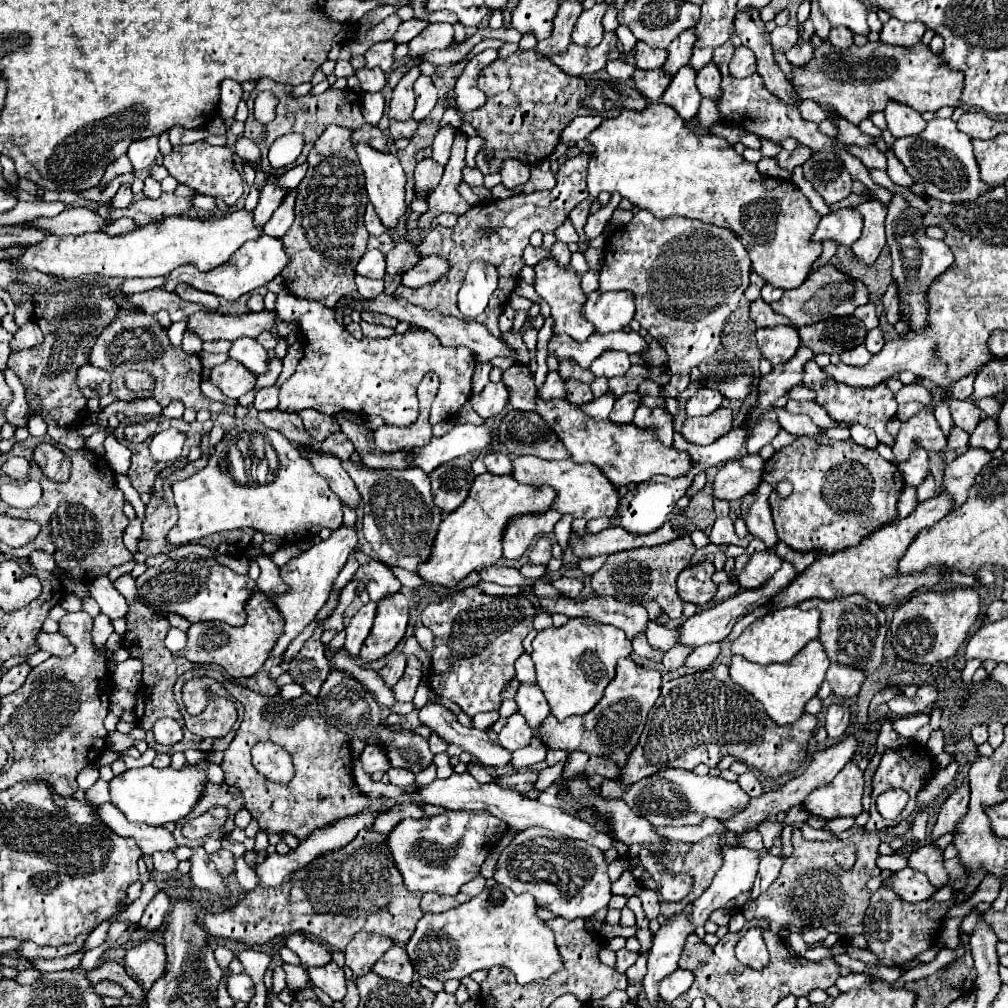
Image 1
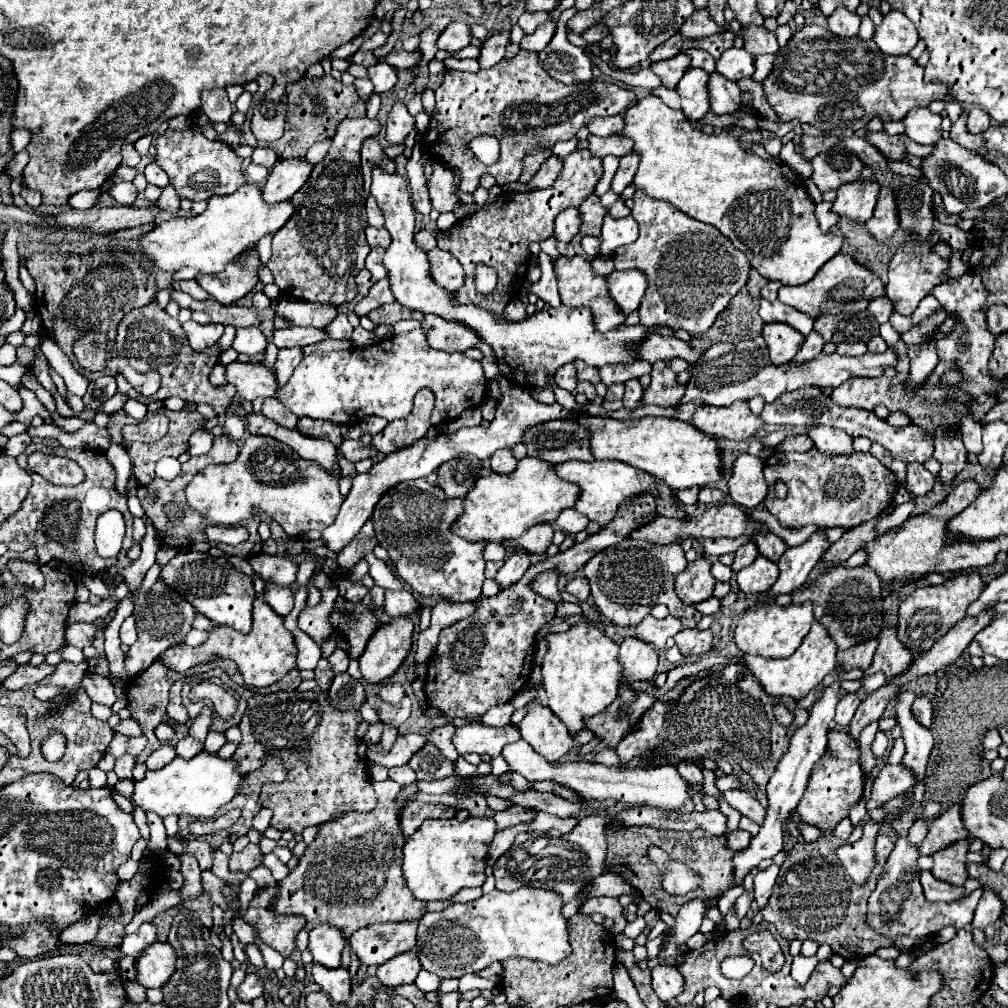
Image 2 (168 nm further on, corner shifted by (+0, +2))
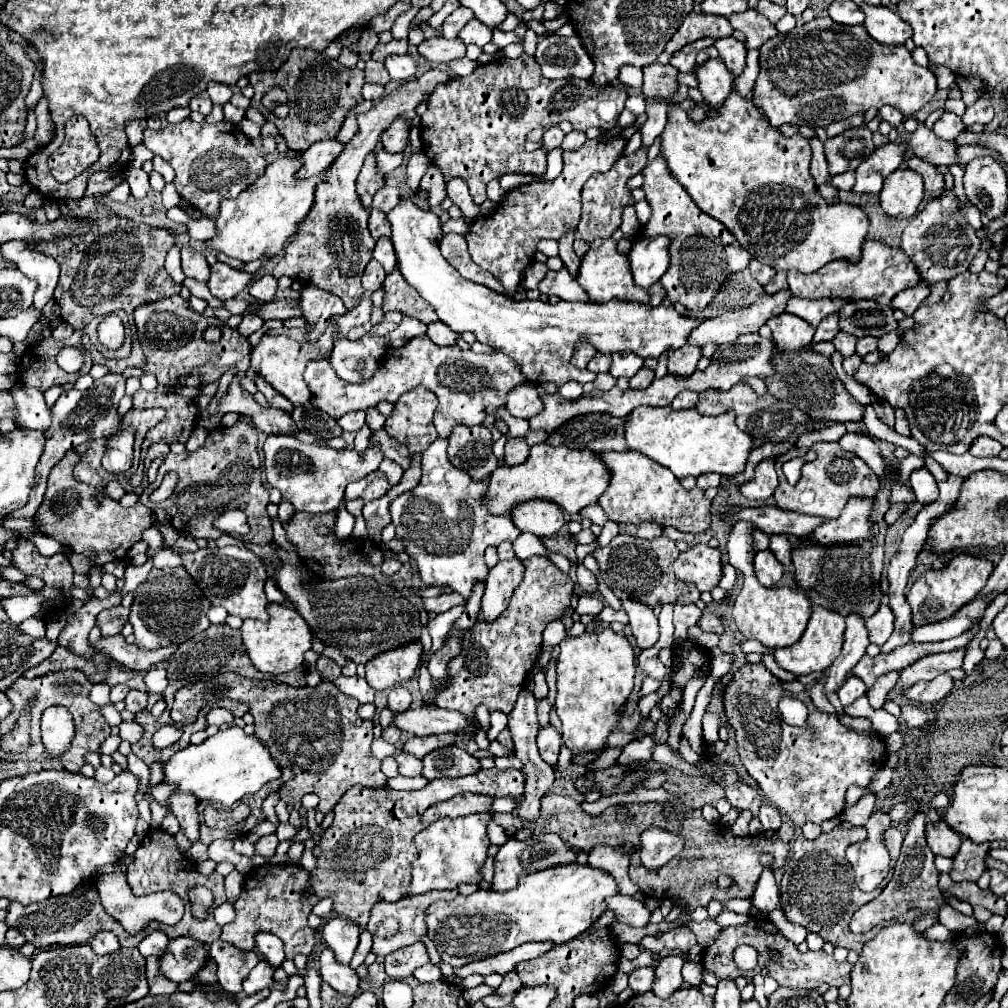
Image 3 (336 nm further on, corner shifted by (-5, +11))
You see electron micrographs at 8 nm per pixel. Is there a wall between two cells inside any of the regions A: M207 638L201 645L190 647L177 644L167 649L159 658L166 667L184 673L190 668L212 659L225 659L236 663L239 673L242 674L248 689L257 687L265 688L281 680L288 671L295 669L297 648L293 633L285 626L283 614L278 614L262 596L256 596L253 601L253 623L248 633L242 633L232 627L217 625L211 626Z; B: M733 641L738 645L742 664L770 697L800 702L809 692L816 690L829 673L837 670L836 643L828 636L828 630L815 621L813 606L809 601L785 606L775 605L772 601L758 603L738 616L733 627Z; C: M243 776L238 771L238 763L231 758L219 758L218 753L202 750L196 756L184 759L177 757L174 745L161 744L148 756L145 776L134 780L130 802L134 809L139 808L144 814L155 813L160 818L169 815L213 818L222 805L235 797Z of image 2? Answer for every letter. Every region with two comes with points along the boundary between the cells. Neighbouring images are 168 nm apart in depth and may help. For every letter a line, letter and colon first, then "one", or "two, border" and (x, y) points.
A: one
B: two, border (815, 621), (795, 651), (785, 657), (765, 658), (755, 654), (741, 654)
C: two, border (176, 757), (159, 768), (147, 770)

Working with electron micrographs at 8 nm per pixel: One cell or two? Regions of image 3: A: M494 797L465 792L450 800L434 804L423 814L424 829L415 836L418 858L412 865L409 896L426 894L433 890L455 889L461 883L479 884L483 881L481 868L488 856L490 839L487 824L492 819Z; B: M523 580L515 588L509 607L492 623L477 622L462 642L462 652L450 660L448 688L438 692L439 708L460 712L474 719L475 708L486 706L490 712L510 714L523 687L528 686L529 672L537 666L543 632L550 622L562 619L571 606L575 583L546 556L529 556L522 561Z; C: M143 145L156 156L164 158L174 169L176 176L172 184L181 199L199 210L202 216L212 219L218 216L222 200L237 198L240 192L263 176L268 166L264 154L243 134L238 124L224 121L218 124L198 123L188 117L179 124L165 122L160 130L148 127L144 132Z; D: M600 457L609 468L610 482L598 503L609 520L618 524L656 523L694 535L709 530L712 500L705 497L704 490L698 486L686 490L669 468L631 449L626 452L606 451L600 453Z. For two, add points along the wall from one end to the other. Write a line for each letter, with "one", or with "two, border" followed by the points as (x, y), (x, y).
A: two, border (490, 814), (488, 812), (478, 812), (457, 817), (445, 816), (428, 823), (424, 827)
B: one
C: one
D: one

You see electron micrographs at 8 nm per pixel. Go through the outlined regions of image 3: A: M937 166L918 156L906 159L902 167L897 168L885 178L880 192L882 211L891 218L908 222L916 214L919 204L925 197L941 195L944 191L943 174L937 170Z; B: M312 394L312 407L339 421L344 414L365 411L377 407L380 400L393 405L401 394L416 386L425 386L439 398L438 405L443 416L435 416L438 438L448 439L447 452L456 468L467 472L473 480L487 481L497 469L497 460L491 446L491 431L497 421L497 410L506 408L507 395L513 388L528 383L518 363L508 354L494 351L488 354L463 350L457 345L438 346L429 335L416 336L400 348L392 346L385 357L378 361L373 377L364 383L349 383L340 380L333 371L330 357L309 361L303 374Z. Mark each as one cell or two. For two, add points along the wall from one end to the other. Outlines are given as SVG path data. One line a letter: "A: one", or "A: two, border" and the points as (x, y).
A: two, border (903, 166), (916, 171), (921, 176), (927, 196)
B: two, border (489, 431), (483, 425), (468, 427), (457, 424), (447, 436), (448, 438)

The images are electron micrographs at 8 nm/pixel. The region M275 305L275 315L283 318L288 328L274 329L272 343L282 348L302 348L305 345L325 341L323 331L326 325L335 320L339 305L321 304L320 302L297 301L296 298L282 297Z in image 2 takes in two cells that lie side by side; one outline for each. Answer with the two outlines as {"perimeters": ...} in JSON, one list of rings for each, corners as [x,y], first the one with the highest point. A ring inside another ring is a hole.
{"perimeters":[[[[282,297],[275,305],[275,315],[283,318],[292,327],[315,327],[325,329],[338,314],[339,305],[320,302],[297,301]]],[[[292,327],[285,329],[274,329],[272,335],[272,343],[282,348],[302,348],[305,345],[319,343],[325,341],[327,335],[321,329],[315,327]]]]}

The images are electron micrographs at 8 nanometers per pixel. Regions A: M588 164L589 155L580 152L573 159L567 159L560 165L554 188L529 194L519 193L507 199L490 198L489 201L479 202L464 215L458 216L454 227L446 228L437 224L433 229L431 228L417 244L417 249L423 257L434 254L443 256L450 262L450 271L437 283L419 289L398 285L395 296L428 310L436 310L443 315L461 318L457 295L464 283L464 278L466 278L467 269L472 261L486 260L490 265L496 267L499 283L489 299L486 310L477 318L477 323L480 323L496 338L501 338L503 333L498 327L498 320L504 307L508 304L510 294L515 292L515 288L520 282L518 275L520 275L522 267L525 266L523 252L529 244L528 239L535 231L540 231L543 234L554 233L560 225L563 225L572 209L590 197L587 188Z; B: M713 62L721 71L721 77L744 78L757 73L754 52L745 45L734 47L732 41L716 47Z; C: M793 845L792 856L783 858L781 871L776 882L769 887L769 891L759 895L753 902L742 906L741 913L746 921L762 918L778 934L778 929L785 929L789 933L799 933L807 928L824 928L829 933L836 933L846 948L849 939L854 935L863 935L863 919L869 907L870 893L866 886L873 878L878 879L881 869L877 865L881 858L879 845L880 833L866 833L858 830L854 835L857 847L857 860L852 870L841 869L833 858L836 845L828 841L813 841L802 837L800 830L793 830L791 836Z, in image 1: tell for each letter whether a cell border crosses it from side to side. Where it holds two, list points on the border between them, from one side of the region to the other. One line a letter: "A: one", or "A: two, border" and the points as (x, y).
A: one
B: two, border (735, 48), (728, 63), (730, 75)
C: one

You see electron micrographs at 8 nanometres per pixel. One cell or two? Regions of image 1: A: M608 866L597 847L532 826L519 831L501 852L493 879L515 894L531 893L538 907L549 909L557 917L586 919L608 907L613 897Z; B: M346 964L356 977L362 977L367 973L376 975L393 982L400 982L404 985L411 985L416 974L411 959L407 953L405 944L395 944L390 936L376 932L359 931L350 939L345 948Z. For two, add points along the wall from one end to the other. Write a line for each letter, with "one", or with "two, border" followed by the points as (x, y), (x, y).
A: one
B: two, border (394, 943), (371, 967), (371, 971)

